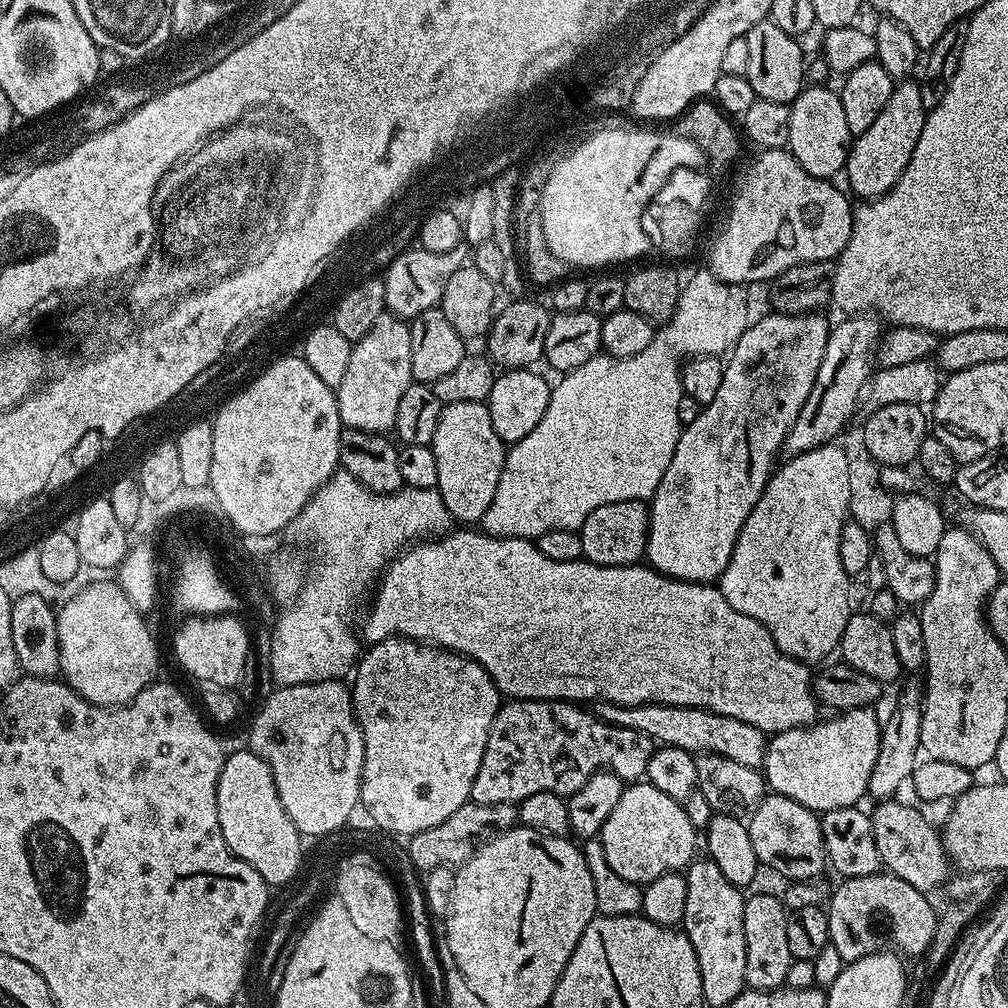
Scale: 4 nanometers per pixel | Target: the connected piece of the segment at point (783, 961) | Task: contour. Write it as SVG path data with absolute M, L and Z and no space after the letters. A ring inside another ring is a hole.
M756 892L744 901L742 926L746 930L746 985L758 992L773 992L786 985L786 973L790 971L793 958L786 939L786 922L790 915L779 895Z

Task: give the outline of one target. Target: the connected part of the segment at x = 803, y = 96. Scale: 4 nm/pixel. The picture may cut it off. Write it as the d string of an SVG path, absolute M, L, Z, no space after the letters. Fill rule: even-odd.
M805 86L798 98L793 100L790 114L790 138L787 151L799 162L802 170L811 176L835 177L835 172L843 173L848 162L848 150L853 139L850 126L846 126L846 113L842 111L839 91L828 88Z

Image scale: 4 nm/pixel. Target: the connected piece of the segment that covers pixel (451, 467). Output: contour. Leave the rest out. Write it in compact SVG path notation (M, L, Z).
M454 402L443 405L438 418L438 430L434 430L431 445L438 462L438 482L435 491L446 502L446 510L453 521L483 521L490 502L498 490L502 478L506 445L498 438L494 422L490 422L487 403Z

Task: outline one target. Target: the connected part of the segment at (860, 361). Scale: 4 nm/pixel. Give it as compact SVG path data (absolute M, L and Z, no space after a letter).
M868 314L849 315L836 329L833 327L829 331L826 354L822 354L822 366L818 366L810 398L806 398L806 406L802 406L790 434L784 439L782 452L785 457L806 454L806 450L831 444L837 439L836 435L847 426L856 408L858 412L862 393L878 360L881 335L881 321Z

